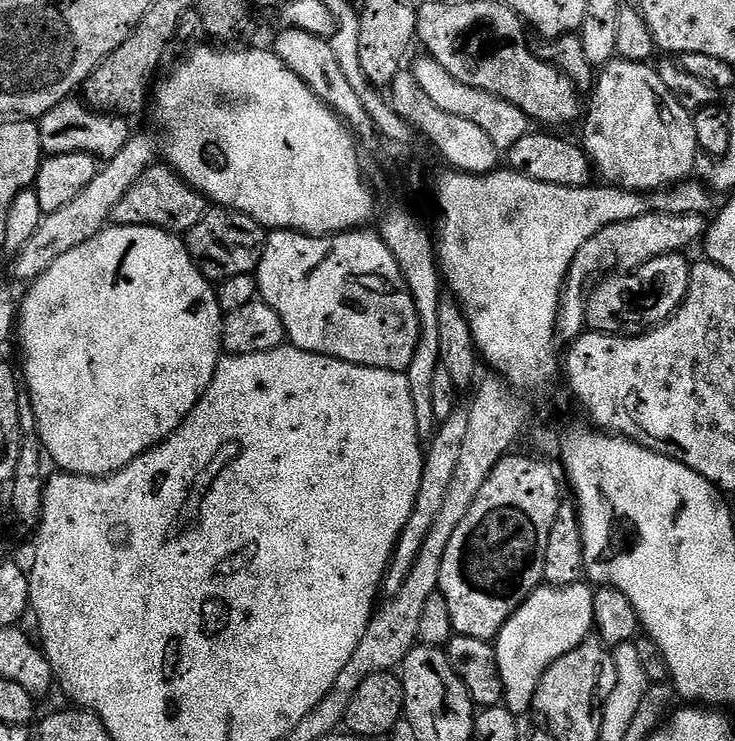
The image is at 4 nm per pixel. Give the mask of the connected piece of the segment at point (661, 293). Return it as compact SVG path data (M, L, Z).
M671 252L669 256L648 260L633 272L605 275L589 291L585 325L593 332L609 332L612 336L640 336L657 324L665 324L679 310L680 303L688 296L688 279L692 273L688 258L687 255L679 252Z

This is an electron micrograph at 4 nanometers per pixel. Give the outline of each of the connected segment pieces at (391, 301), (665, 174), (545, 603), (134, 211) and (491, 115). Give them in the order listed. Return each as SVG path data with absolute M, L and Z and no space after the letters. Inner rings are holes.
M276 230L264 241L264 253L254 273L259 299L282 318L284 335L293 348L317 352L330 358L404 372L414 358L420 337L420 319L410 290L398 270L398 262L375 231L353 230L331 236L309 236L303 232Z
M619 58L611 60L599 69L590 93L592 105L587 105L584 120L582 147L588 154L591 167L604 175L603 183L619 186L628 192L655 193L675 186L693 175L698 149L694 134L693 113L687 112L662 86L662 78L655 67Z
M587 583L571 584L565 588L541 586L518 606L518 610L504 623L496 636L494 647L498 674L504 687L503 703L508 711L523 713L524 692L535 693L542 674L562 654L570 654L593 635L593 589ZM588 587L588 588L587 588Z
M157 162L126 190L122 200L114 206L111 223L116 226L150 226L161 228L163 232L186 234L198 222L202 222L206 211L206 200L196 189L191 188L184 179L167 163Z
M419 55L413 60L412 64L409 63L408 71L416 78L416 82L422 87L424 93L430 97L430 100L440 110L455 116L468 118L468 120L478 125L492 139L492 143L498 151L507 152L511 146L514 146L515 142L518 142L519 138L524 137L526 133L531 131L532 122L524 111L518 110L512 103L506 102L505 99L500 99L488 91L480 91L477 88L468 87L464 83L458 82L457 79L451 78L450 74L438 65L437 60L432 56Z

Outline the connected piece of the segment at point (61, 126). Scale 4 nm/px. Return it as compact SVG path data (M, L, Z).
M69 98L58 102L49 112L38 120L40 126L40 145L45 154L90 154L97 161L107 162L126 146L130 129L129 121L122 116L106 116L94 112L81 99Z

